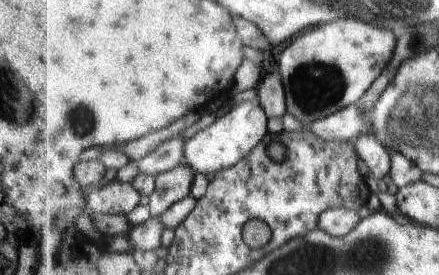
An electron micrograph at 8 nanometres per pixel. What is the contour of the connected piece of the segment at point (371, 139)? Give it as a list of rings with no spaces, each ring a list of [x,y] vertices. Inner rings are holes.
[[[362,134],[356,141],[356,150],[368,165],[371,176],[377,180],[383,180],[391,174],[393,168],[391,150],[388,150],[374,134]]]

